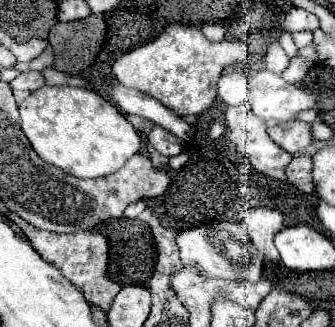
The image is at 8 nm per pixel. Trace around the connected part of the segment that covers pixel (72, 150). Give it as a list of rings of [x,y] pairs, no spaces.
[[[42,86],[20,104],[22,132],[36,154],[64,172],[78,178],[100,178],[114,174],[134,156],[140,146],[140,134],[126,116],[96,92],[72,86]]]

